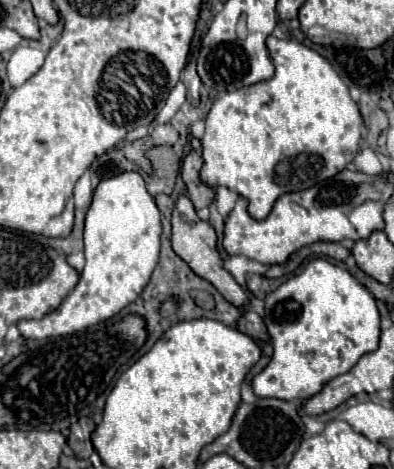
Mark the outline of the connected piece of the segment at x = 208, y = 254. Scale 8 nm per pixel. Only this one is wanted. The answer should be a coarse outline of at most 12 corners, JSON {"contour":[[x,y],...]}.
{"contour":[[180,194],[172,248],[234,306],[248,306],[216,250],[216,232]]}

